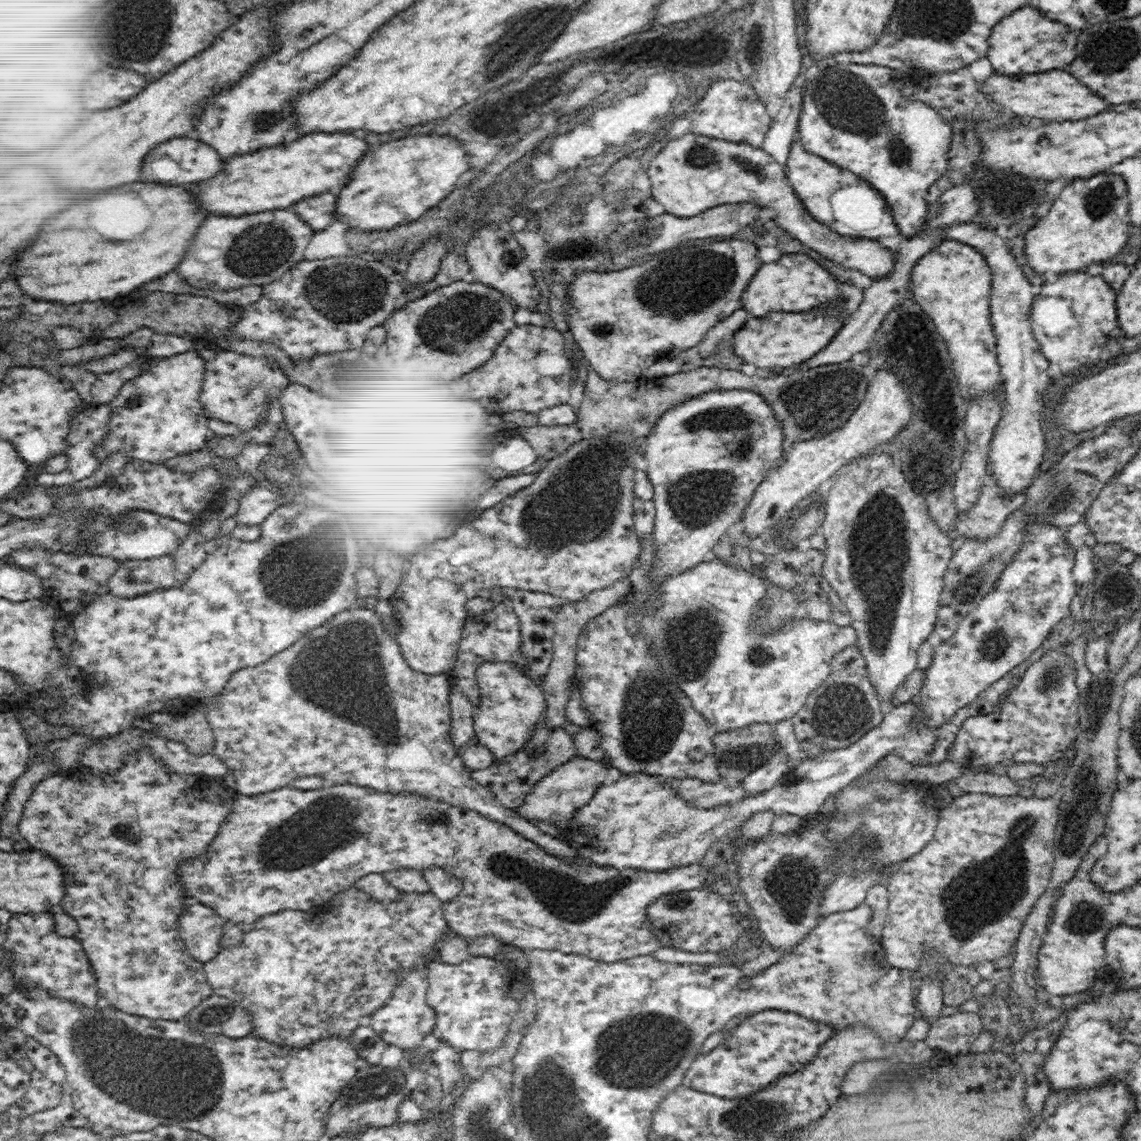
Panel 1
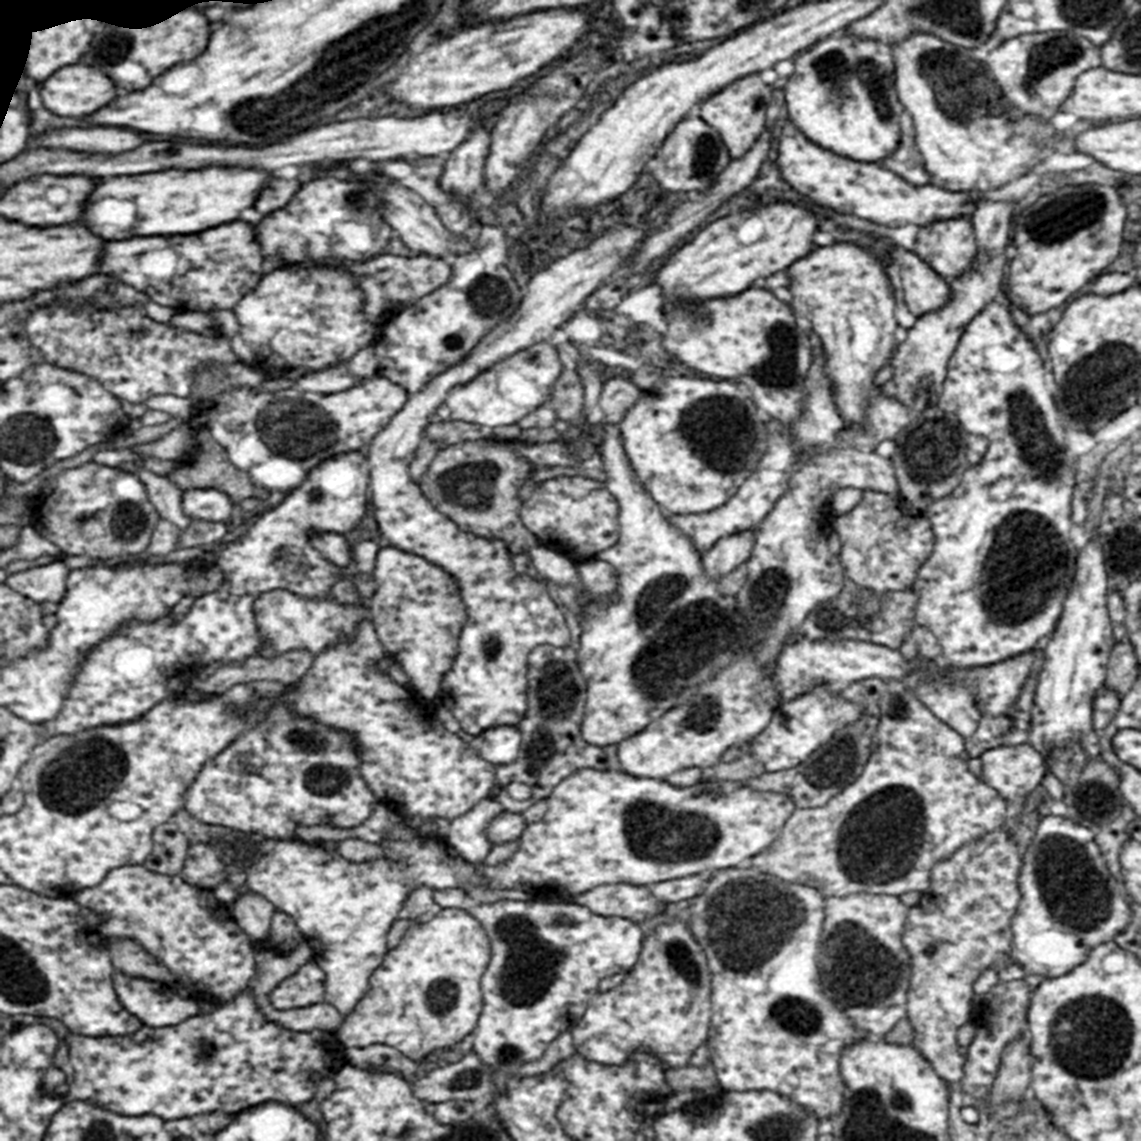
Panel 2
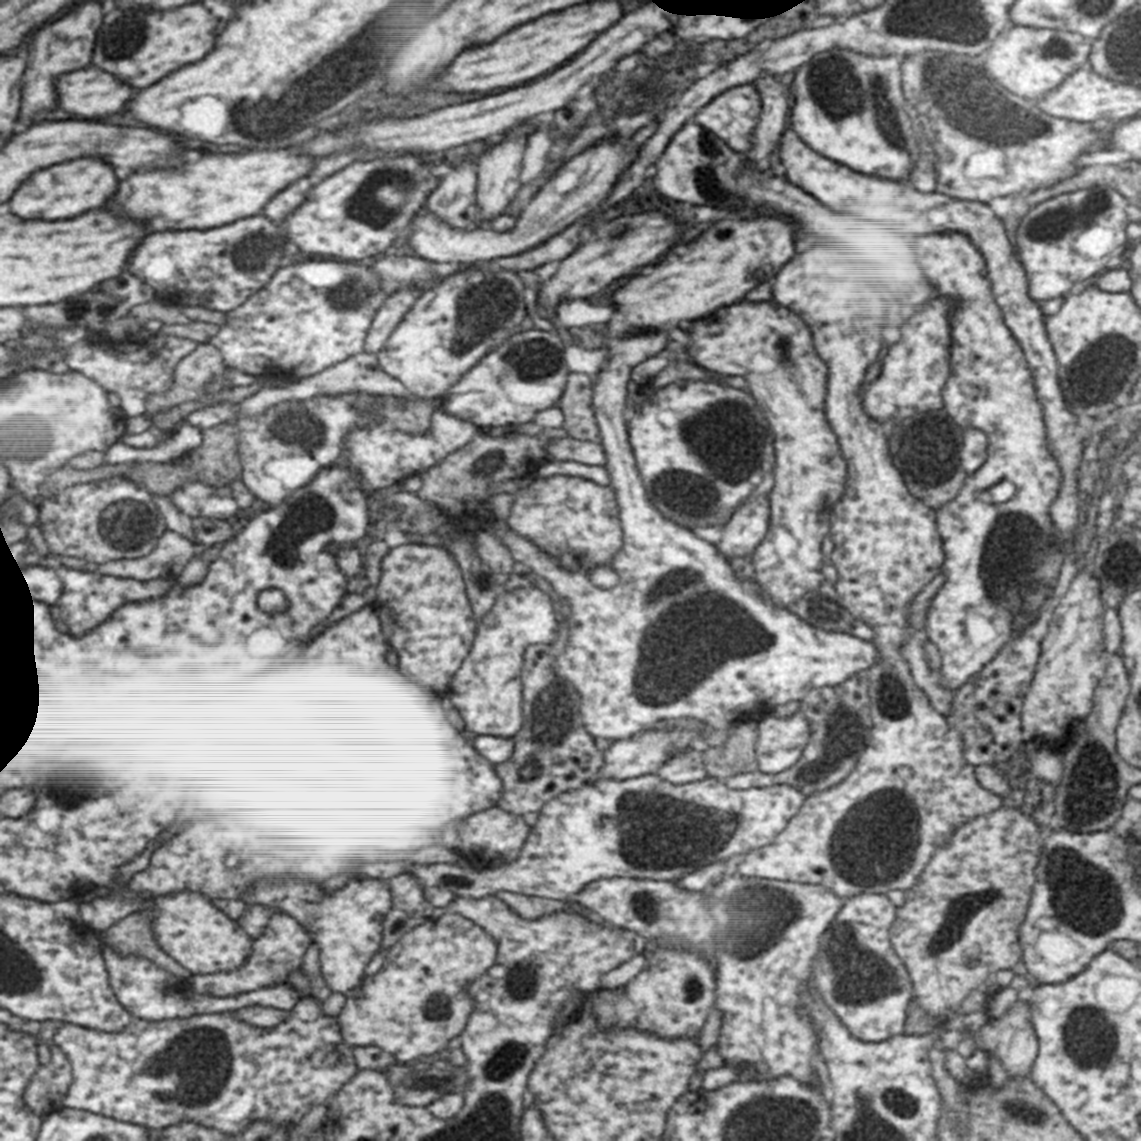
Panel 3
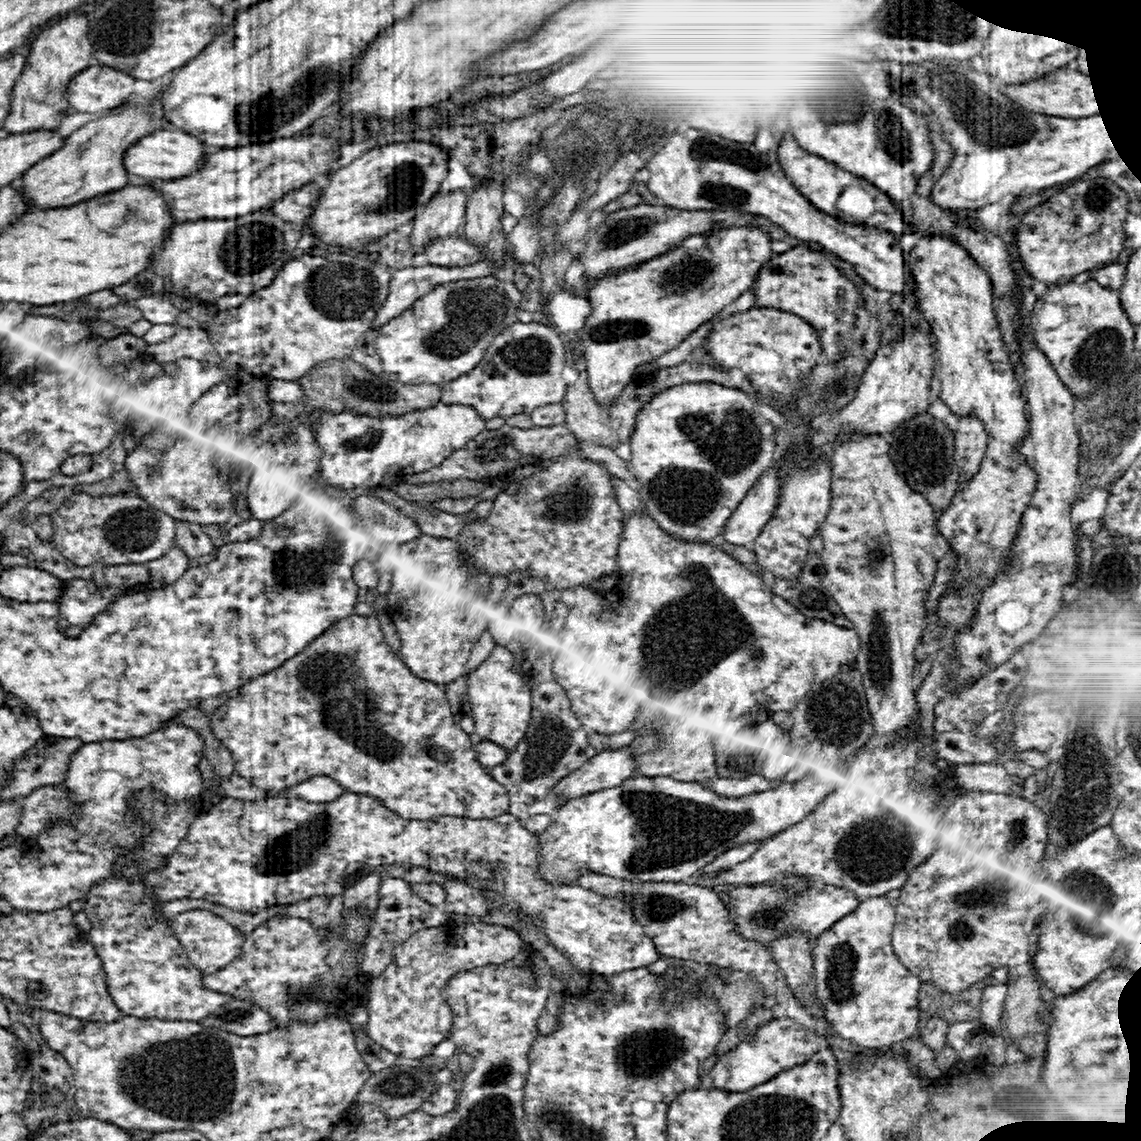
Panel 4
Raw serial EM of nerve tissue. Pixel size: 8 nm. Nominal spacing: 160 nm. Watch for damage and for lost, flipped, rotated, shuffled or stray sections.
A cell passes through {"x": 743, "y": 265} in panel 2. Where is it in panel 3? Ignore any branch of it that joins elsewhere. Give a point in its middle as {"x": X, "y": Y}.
{"x": 681, "y": 636}

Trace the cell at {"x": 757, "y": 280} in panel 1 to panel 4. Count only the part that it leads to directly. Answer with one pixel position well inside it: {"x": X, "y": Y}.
{"x": 803, "y": 282}

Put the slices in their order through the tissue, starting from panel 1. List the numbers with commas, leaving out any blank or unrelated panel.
1, 4, 3, 2

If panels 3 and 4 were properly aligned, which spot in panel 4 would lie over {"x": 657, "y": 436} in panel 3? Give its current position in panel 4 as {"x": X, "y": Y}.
{"x": 652, "y": 434}

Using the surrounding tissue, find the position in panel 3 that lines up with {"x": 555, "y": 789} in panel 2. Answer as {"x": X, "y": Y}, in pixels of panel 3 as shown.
{"x": 555, "y": 789}

